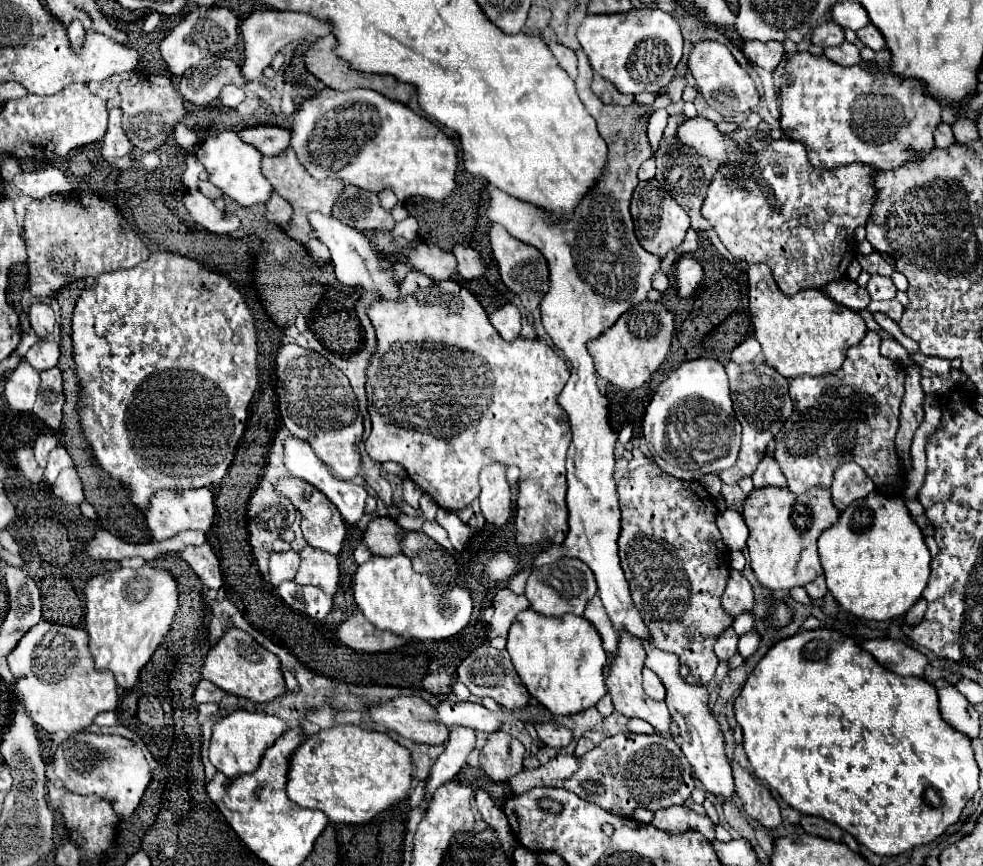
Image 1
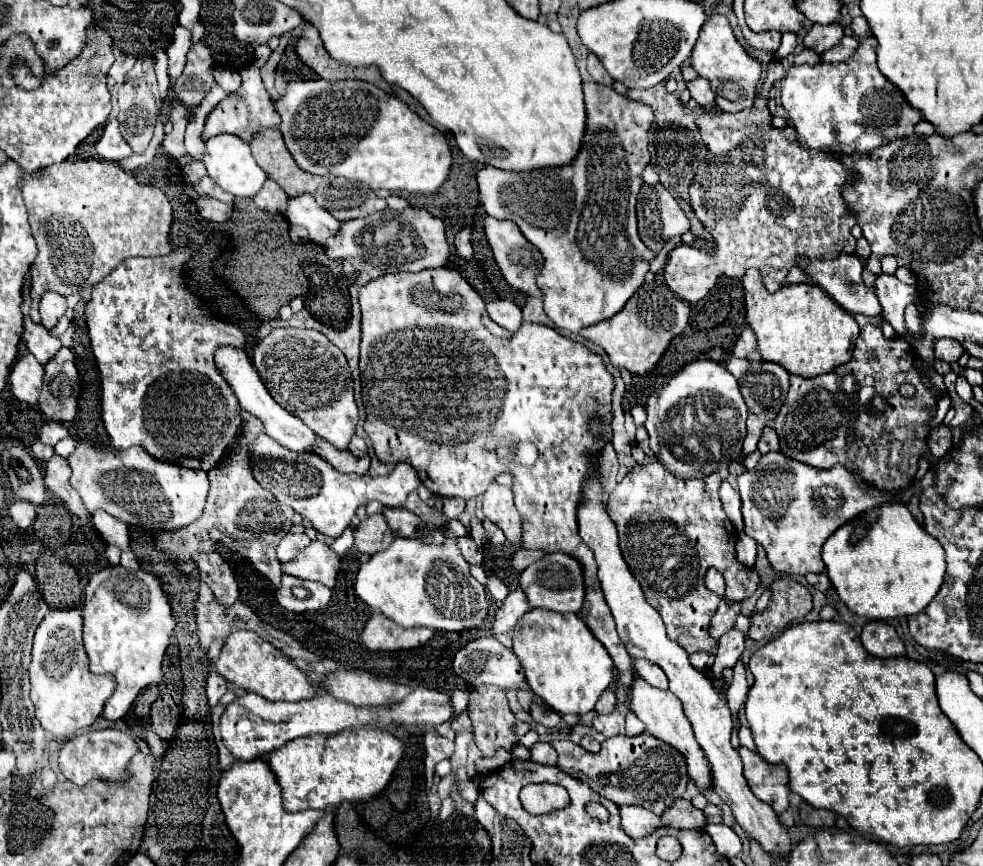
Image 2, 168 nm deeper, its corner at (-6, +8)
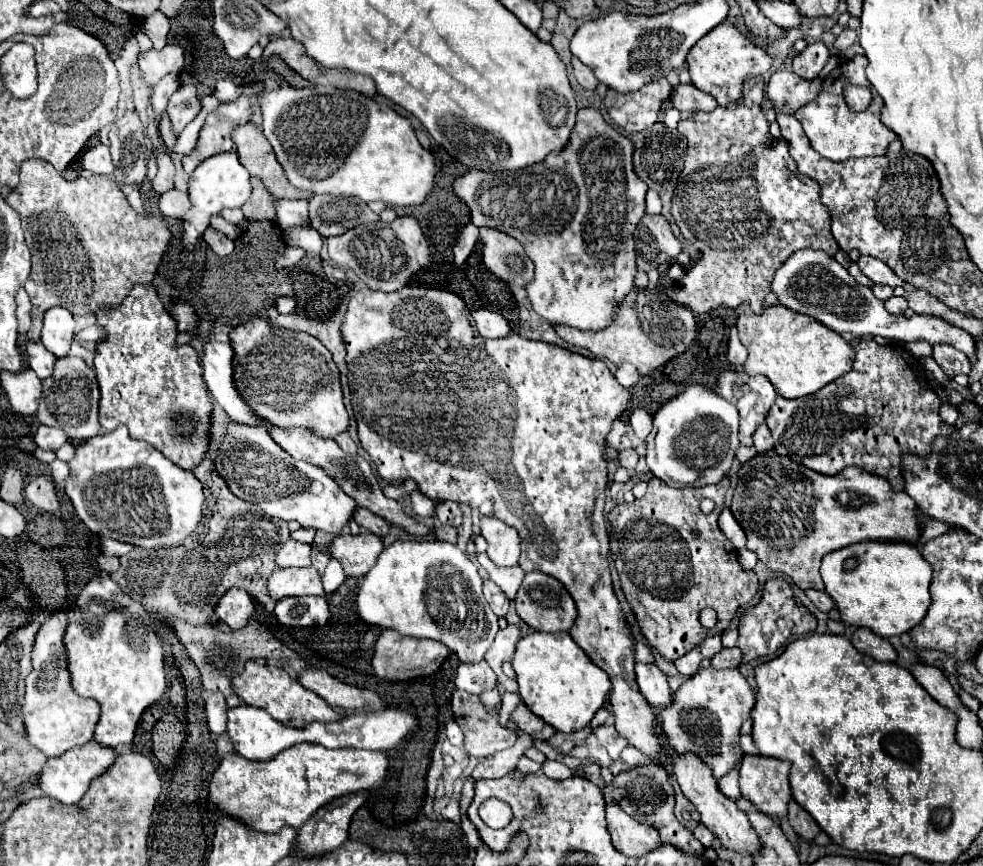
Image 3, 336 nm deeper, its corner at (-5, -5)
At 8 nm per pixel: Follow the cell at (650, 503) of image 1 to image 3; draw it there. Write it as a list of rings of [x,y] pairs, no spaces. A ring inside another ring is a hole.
[[[652,478],[648,482],[648,492],[644,498],[632,504],[616,504],[610,512],[610,550],[620,576],[620,588],[632,606],[642,636],[666,660],[674,662],[708,636],[716,636],[720,634],[720,630],[726,630],[738,608],[750,604],[758,594],[758,576],[752,570],[744,570],[740,566],[736,548],[718,528],[718,516],[724,508],[724,494],[728,484],[728,478],[722,478],[720,482],[702,488],[672,488],[658,478]],[[702,498],[716,502],[710,514],[700,512]],[[706,606],[712,606],[718,614],[718,624],[712,630],[706,630],[698,620],[700,610]]]

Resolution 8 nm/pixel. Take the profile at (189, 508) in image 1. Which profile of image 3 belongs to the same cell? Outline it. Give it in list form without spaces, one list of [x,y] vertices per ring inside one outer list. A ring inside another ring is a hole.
[[[126,426],[88,438],[76,448],[68,466],[70,474],[64,490],[80,520],[86,524],[92,518],[94,528],[90,532],[98,536],[118,542],[142,542],[140,548],[156,550],[180,544],[202,520],[204,494],[194,474],[174,466],[148,442],[130,438]],[[104,474],[118,474],[118,480],[104,482]]]

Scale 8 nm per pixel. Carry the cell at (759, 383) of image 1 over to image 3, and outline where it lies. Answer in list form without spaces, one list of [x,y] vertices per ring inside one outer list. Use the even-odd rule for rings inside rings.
[[[728,370],[720,376],[714,392],[738,408],[740,442],[752,446],[756,426],[766,420],[770,406],[778,398],[774,386],[764,376],[748,376],[746,372]]]

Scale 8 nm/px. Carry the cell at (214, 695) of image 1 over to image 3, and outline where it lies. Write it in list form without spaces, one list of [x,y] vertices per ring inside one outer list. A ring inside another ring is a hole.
[[[220,692],[212,694],[204,702],[204,712],[206,712],[208,728],[216,736],[226,732],[226,710],[228,710],[228,706],[226,706],[226,700],[224,700],[224,696]]]

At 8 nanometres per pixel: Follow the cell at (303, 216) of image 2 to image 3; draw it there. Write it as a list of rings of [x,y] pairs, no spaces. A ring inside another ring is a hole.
[[[274,200],[274,208],[282,230],[308,222],[308,200]]]

